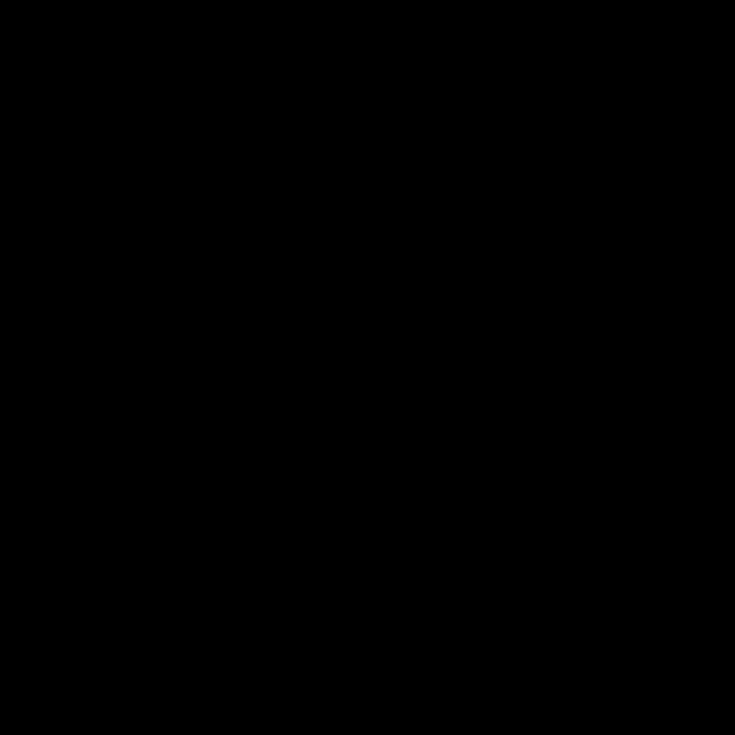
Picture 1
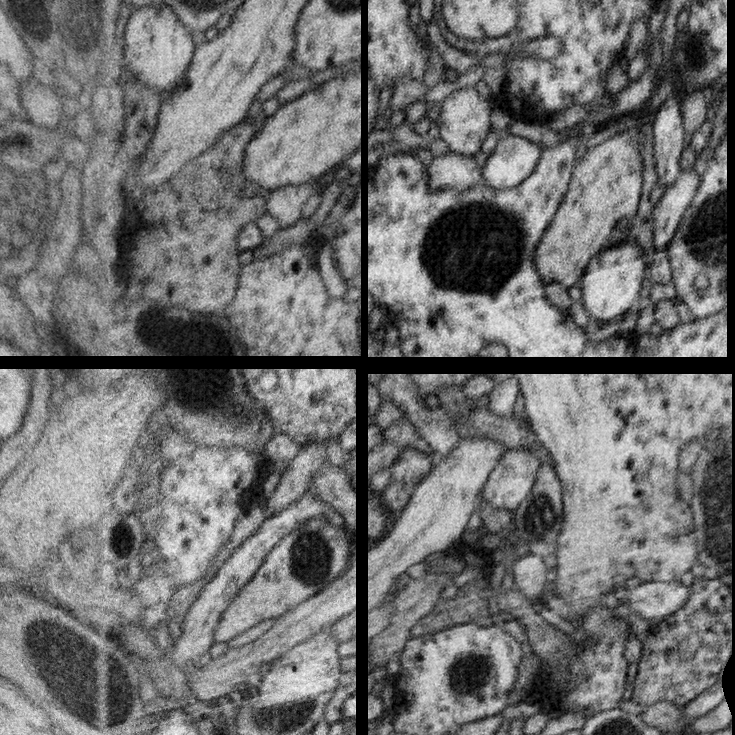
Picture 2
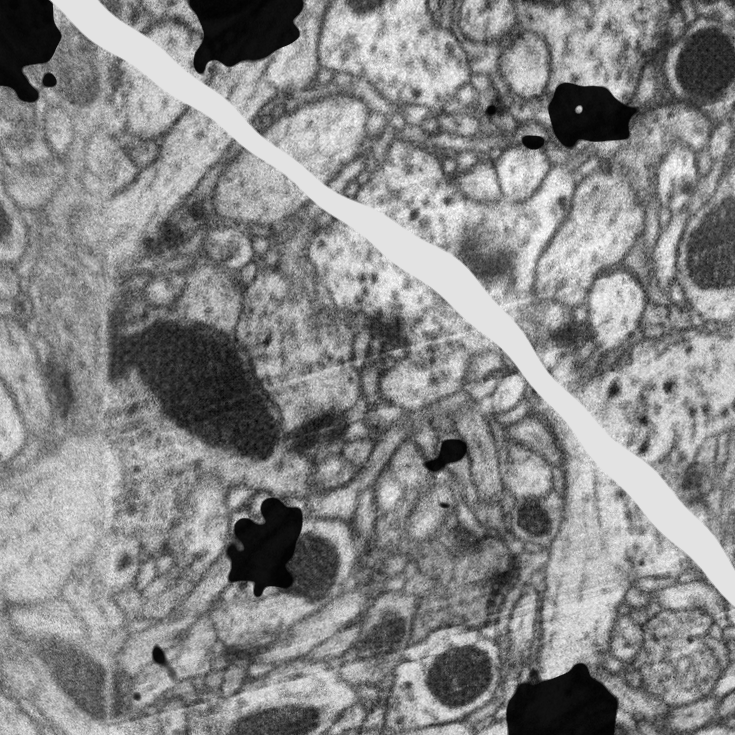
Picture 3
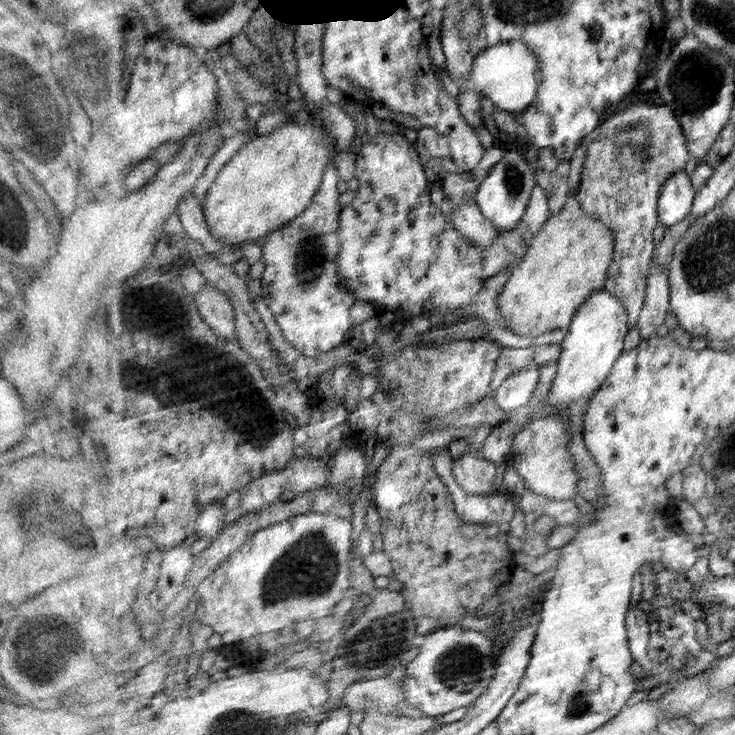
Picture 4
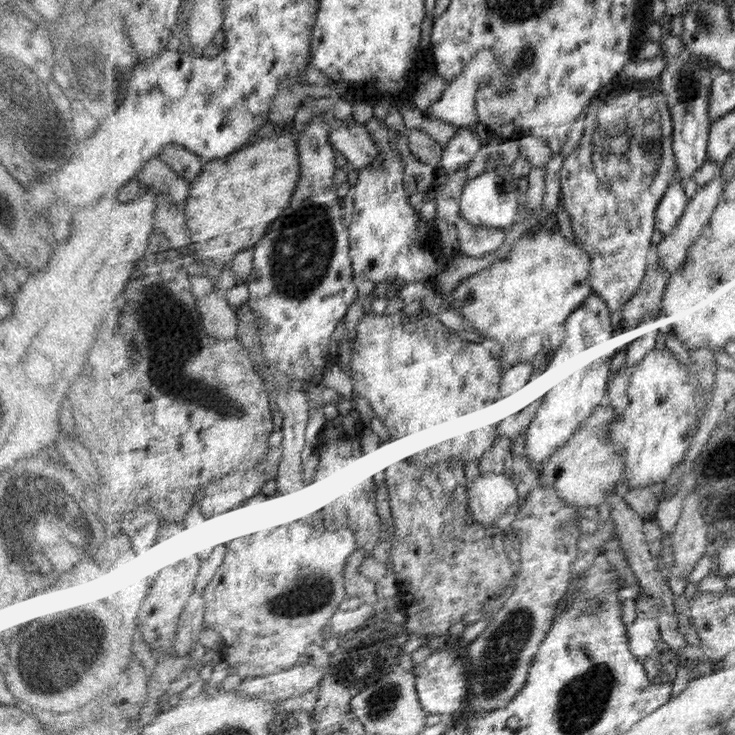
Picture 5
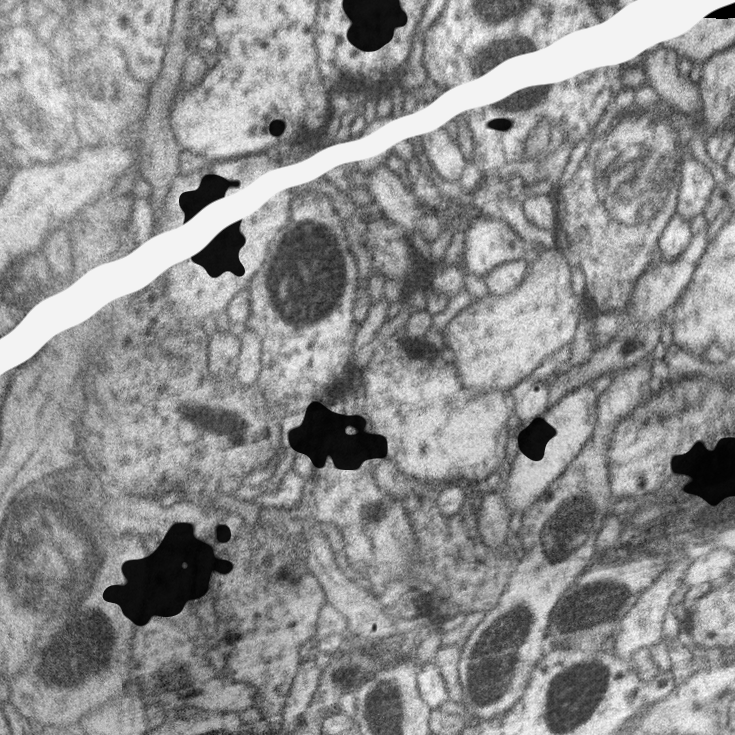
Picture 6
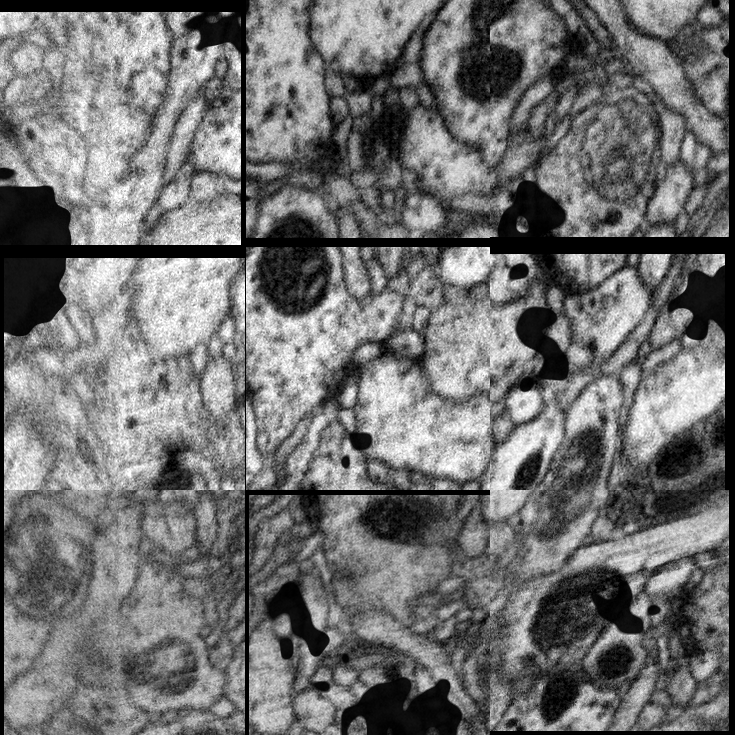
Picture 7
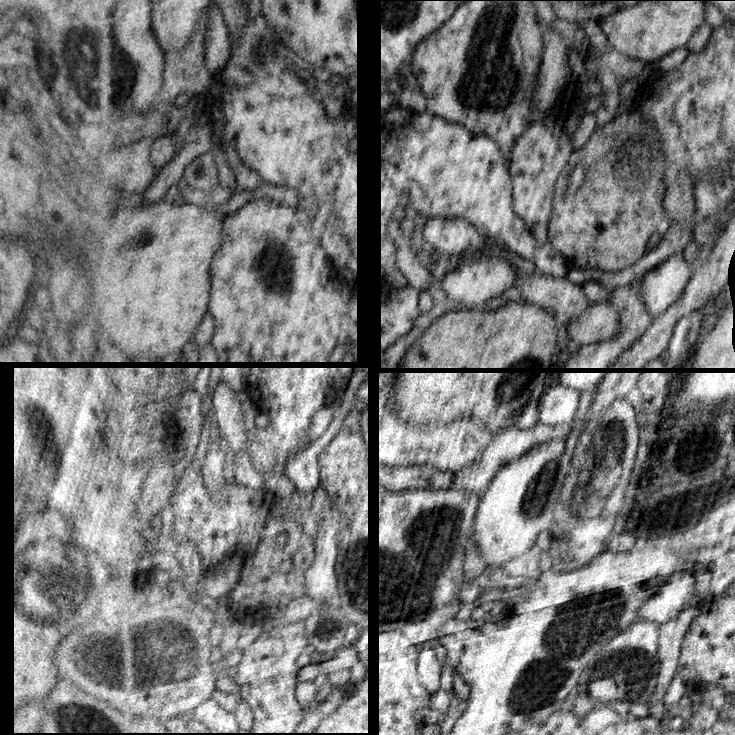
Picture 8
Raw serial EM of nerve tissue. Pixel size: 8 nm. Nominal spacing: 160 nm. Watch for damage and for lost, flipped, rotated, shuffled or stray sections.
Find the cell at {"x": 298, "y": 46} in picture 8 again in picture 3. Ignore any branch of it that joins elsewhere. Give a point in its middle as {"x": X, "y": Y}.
{"x": 378, "y": 26}

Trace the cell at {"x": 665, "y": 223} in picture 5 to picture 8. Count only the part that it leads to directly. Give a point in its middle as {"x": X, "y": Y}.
{"x": 662, "y": 288}

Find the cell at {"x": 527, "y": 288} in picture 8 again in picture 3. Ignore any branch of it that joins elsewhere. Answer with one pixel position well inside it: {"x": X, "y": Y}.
{"x": 481, "y": 183}

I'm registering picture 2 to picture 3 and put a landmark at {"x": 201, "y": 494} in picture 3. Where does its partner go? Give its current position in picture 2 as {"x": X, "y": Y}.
{"x": 200, "y": 483}

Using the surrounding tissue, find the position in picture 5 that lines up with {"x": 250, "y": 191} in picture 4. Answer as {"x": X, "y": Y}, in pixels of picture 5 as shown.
{"x": 246, "y": 184}

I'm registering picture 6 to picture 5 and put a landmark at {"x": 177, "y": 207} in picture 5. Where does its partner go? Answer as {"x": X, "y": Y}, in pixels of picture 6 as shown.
{"x": 174, "y": 202}

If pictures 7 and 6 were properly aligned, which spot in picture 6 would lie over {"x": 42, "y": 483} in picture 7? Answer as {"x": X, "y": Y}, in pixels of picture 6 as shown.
{"x": 42, "y": 478}

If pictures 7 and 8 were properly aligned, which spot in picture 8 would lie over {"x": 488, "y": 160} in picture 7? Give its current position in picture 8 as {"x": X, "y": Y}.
{"x": 500, "y": 167}

